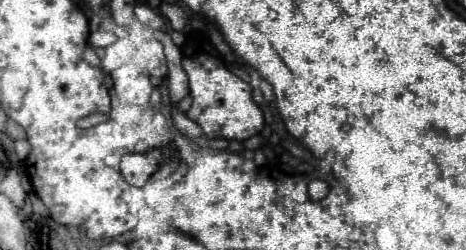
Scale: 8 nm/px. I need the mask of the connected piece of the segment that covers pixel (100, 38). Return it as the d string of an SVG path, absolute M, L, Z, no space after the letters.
M104 30L94 32L94 34L90 36L90 40L88 40L88 44L90 44L92 48L106 48L106 46L110 46L112 42L116 42L116 36L114 36L112 32L104 32Z

